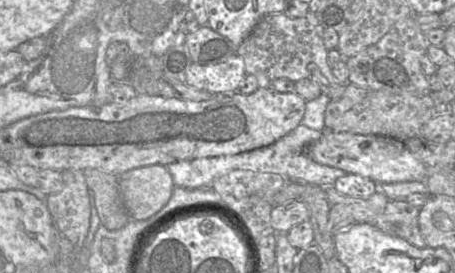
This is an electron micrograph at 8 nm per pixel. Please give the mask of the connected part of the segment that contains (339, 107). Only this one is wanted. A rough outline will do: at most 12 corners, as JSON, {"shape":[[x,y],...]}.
{"shape":[[347,84],[326,131],[404,142],[436,114],[431,96]]}

